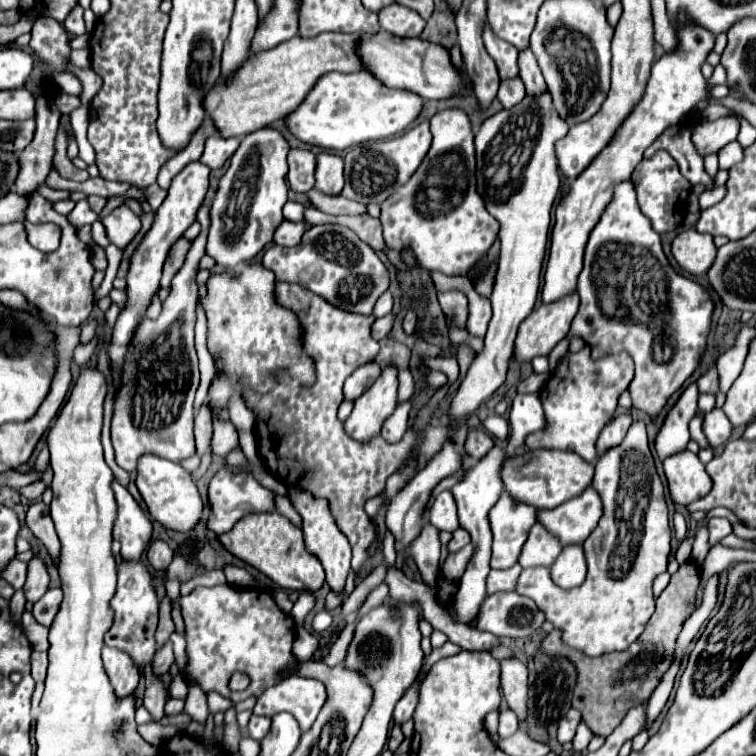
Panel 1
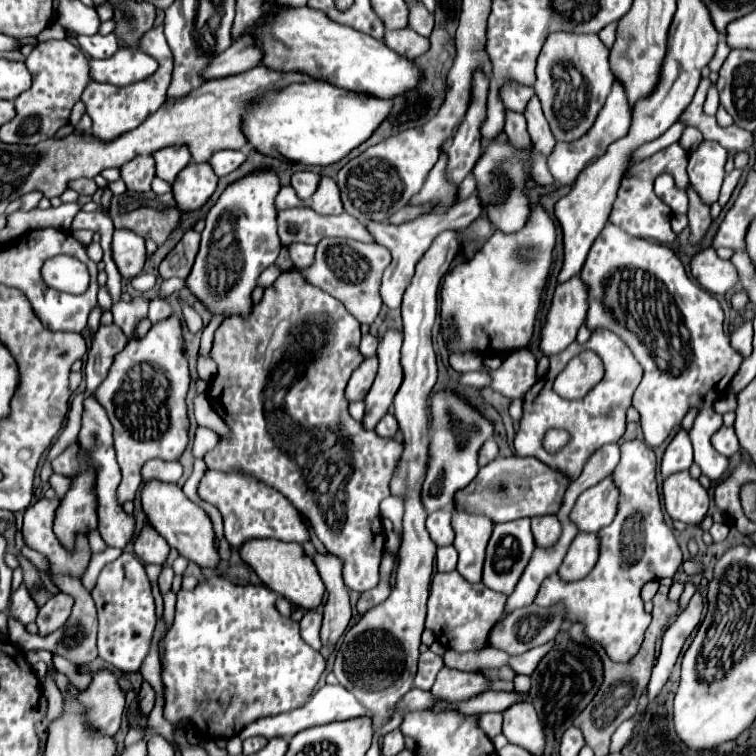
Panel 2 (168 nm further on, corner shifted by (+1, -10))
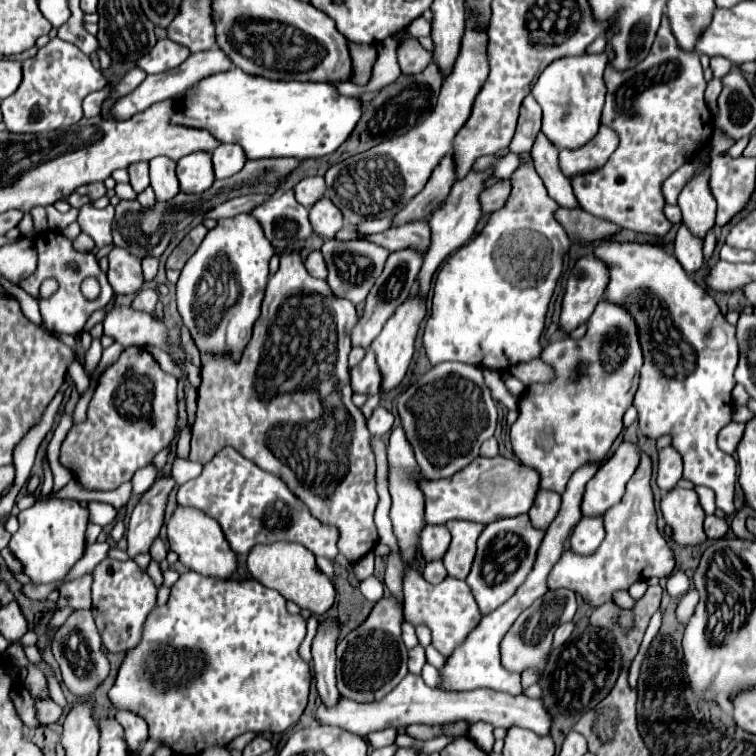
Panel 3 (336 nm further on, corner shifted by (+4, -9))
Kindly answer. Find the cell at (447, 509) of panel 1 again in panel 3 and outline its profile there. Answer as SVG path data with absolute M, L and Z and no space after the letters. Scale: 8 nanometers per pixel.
M424 526L420 532L420 552L426 562L442 560L450 544L450 534L444 526Z

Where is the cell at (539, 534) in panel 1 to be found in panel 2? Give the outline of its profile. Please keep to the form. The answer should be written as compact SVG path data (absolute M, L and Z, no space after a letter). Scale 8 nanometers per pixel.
M555 515L533 517L531 519L531 531L533 531L537 547L553 547L555 539L559 539L561 523L559 523L559 519Z

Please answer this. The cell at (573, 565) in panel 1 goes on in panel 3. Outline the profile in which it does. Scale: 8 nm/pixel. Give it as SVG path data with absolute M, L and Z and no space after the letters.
M584 516L570 538L570 546L576 554L592 554L604 540L604 522L602 518Z

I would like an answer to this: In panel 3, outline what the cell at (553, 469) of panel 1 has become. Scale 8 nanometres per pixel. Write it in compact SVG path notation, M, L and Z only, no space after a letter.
M504 456L476 458L464 470L456 472L452 478L428 482L422 474L418 476L418 486L424 494L424 520L426 524L446 524L448 520L470 520L480 524L490 524L500 518L510 518L524 514L538 492L538 472L508 460Z

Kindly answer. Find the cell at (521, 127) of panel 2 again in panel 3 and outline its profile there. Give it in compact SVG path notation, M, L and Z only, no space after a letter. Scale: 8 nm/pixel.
M522 154L522 158L524 164L512 176L514 188L506 206L492 214L486 228L478 236L460 246L456 254L450 254L438 272L432 308L422 336L422 348L426 350L430 364L456 360L504 372L520 362L540 358L540 336L544 330L548 304L562 274L562 260L570 248L570 240L554 218L558 204L548 196L540 176L534 170L530 154Z

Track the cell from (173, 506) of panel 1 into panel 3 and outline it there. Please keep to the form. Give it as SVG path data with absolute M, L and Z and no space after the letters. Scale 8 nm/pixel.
M178 506L166 524L166 534L168 534L170 550L174 550L178 554L180 562L188 570L194 570L194 572L204 574L204 576L224 578L224 580L228 580L236 574L238 556L232 554L232 548L228 546L222 530L220 530L220 524L216 520L208 518L204 512Z

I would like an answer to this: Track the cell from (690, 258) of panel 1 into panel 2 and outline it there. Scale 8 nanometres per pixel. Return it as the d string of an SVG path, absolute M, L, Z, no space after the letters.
M701 249L691 257L691 275L697 279L697 283L707 289L709 293L727 293L731 291L737 281L737 269L731 261L719 259L715 249Z

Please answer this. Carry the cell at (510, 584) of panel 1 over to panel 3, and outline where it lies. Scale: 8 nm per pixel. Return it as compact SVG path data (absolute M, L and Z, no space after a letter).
M408 568L404 574L404 618L414 626L426 624L432 630L432 646L442 656L450 656L482 616L466 582L446 578L444 582L434 586L428 584L416 568Z

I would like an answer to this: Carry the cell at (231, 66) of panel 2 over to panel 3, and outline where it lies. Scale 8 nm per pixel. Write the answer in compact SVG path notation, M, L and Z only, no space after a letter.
M216 46L212 50L206 50L206 52L196 52L186 62L182 62L176 70L168 70L168 72L156 74L156 76L146 76L146 80L132 94L126 94L124 98L118 98L112 104L110 118L112 120L126 120L126 118L132 118L134 114L150 108L156 102L162 102L162 100L168 100L168 98L180 98L190 86L198 84L202 78L212 76L212 74L218 74L218 72L224 72L230 66L232 66L232 62L228 60L228 56L220 48L216 48Z

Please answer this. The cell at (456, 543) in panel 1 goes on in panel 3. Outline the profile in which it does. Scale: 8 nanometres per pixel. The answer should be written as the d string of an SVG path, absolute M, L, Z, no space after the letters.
M434 560L434 562L428 562L422 570L422 576L426 582L430 584L440 584L444 578L446 578L446 570L444 570L444 564L440 560Z

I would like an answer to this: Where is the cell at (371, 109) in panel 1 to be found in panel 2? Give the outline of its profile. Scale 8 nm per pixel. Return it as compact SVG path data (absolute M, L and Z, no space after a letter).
M327 81L295 83L257 99L247 111L243 133L257 151L289 159L303 165L333 165L369 139L379 123L391 115L393 99L379 99L367 93L355 93L335 87Z

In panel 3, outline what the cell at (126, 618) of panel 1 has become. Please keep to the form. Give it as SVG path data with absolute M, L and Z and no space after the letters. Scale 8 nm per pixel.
M106 558L94 568L92 614L106 650L126 652L140 642L144 620L156 606L156 594L156 584L134 560L120 562L114 558Z

